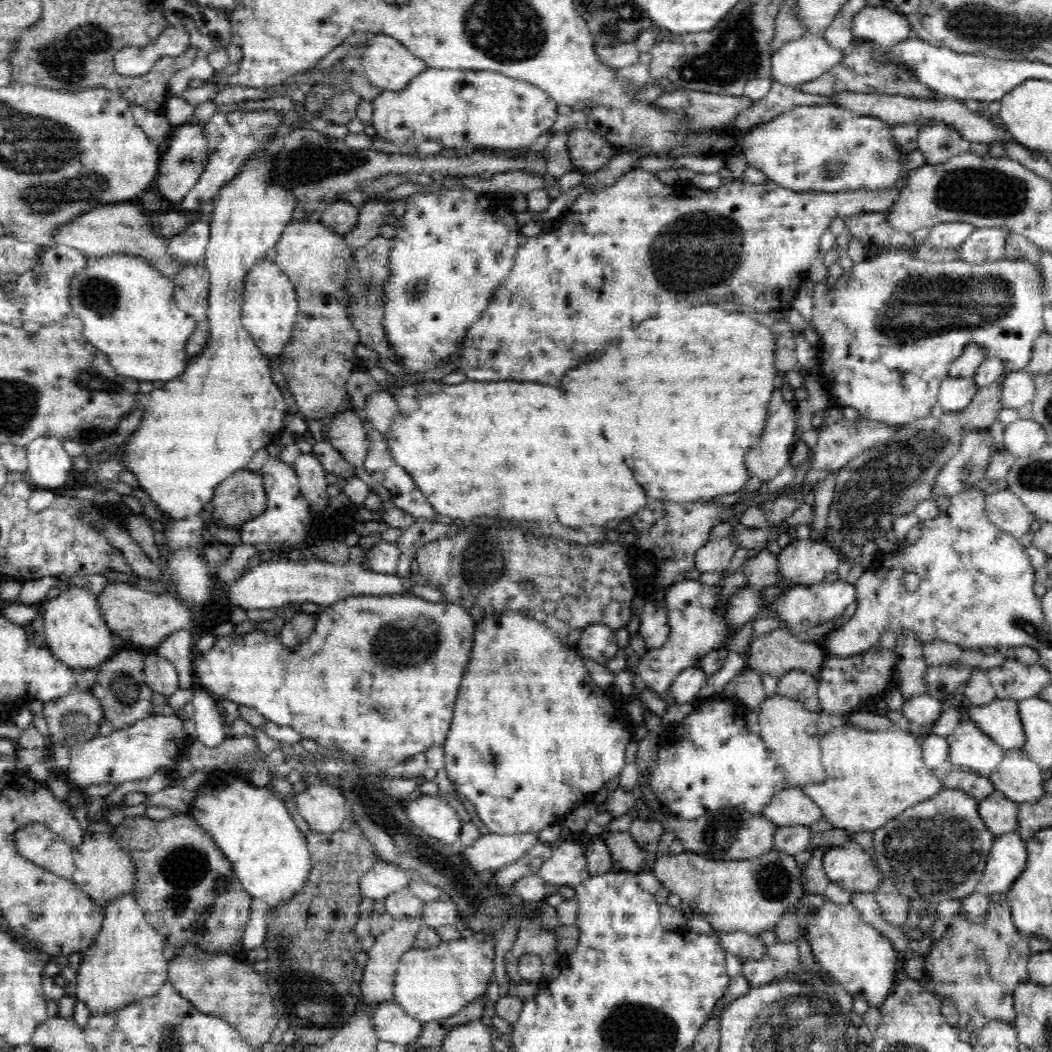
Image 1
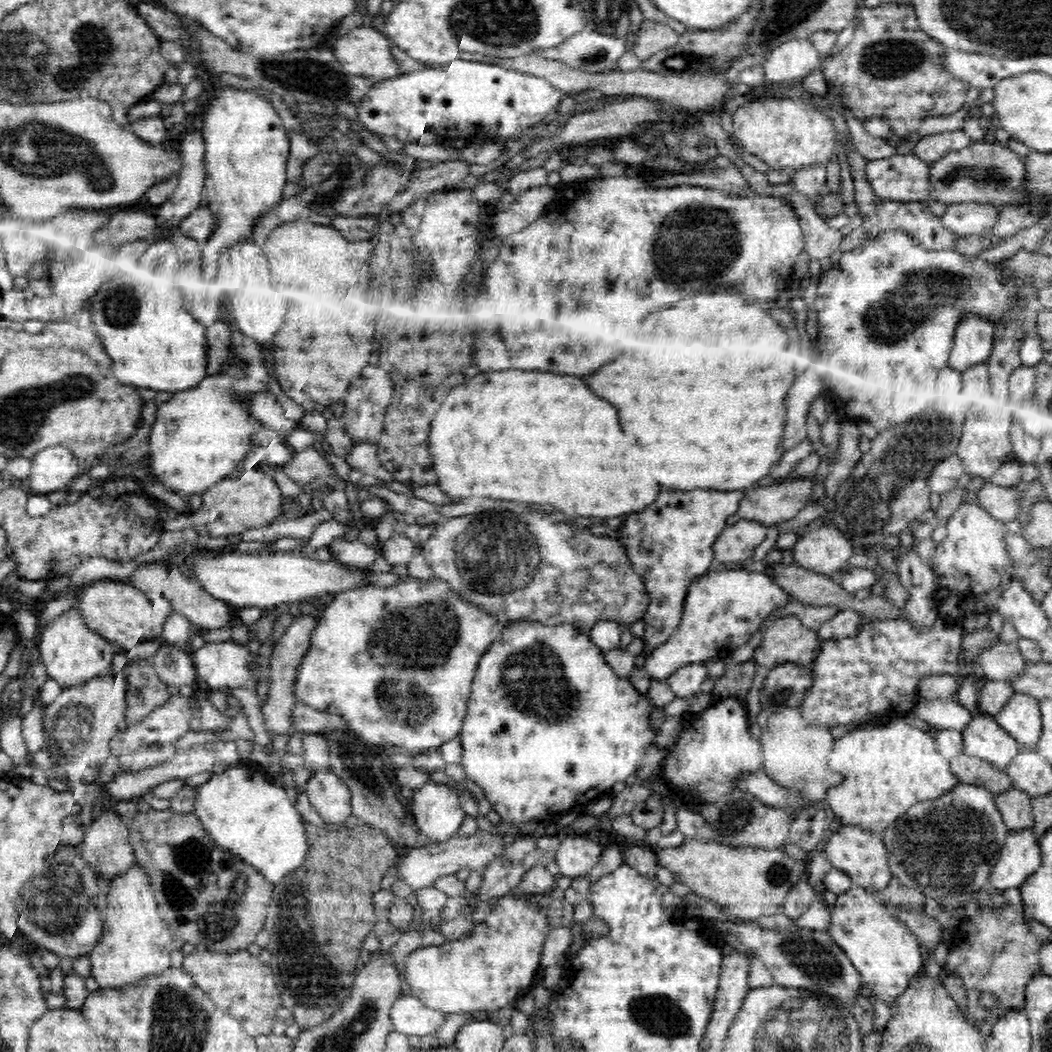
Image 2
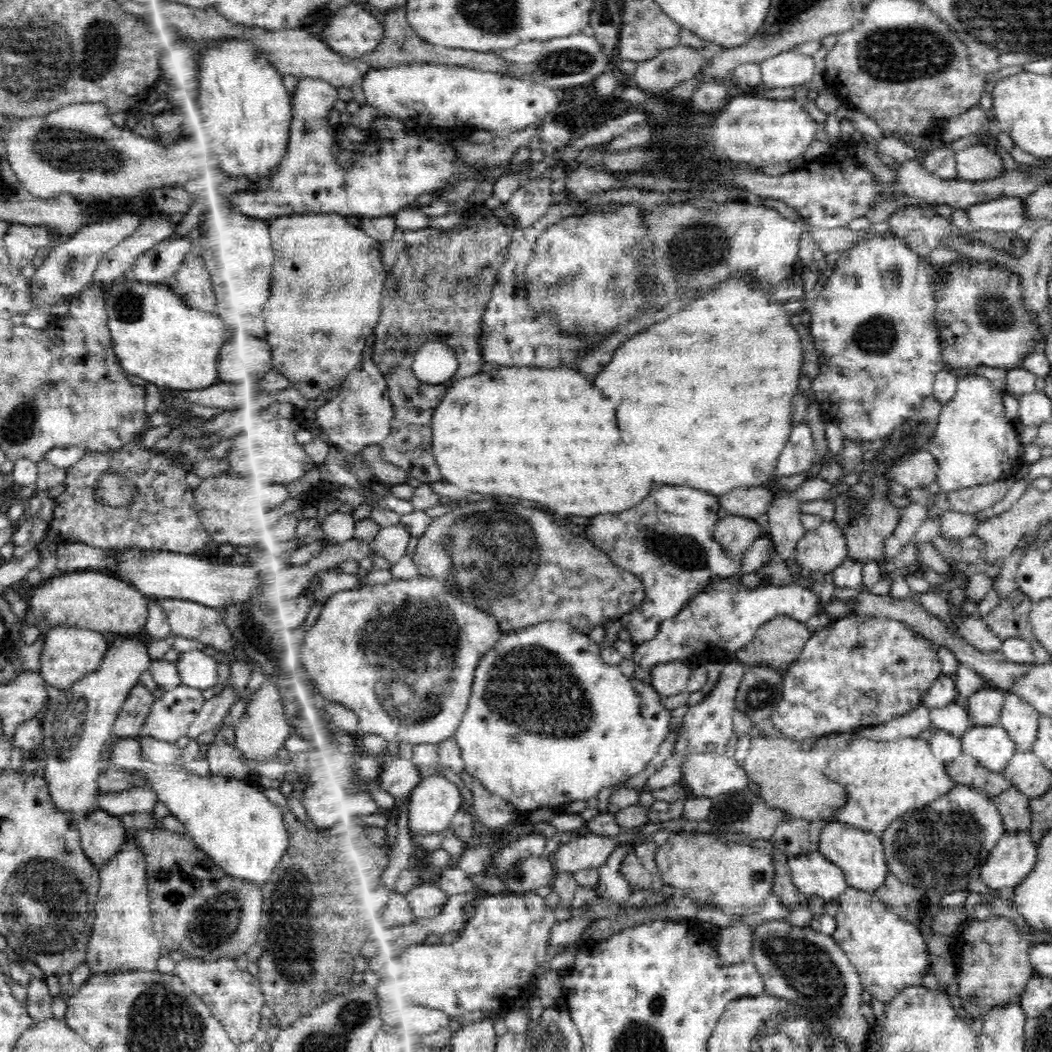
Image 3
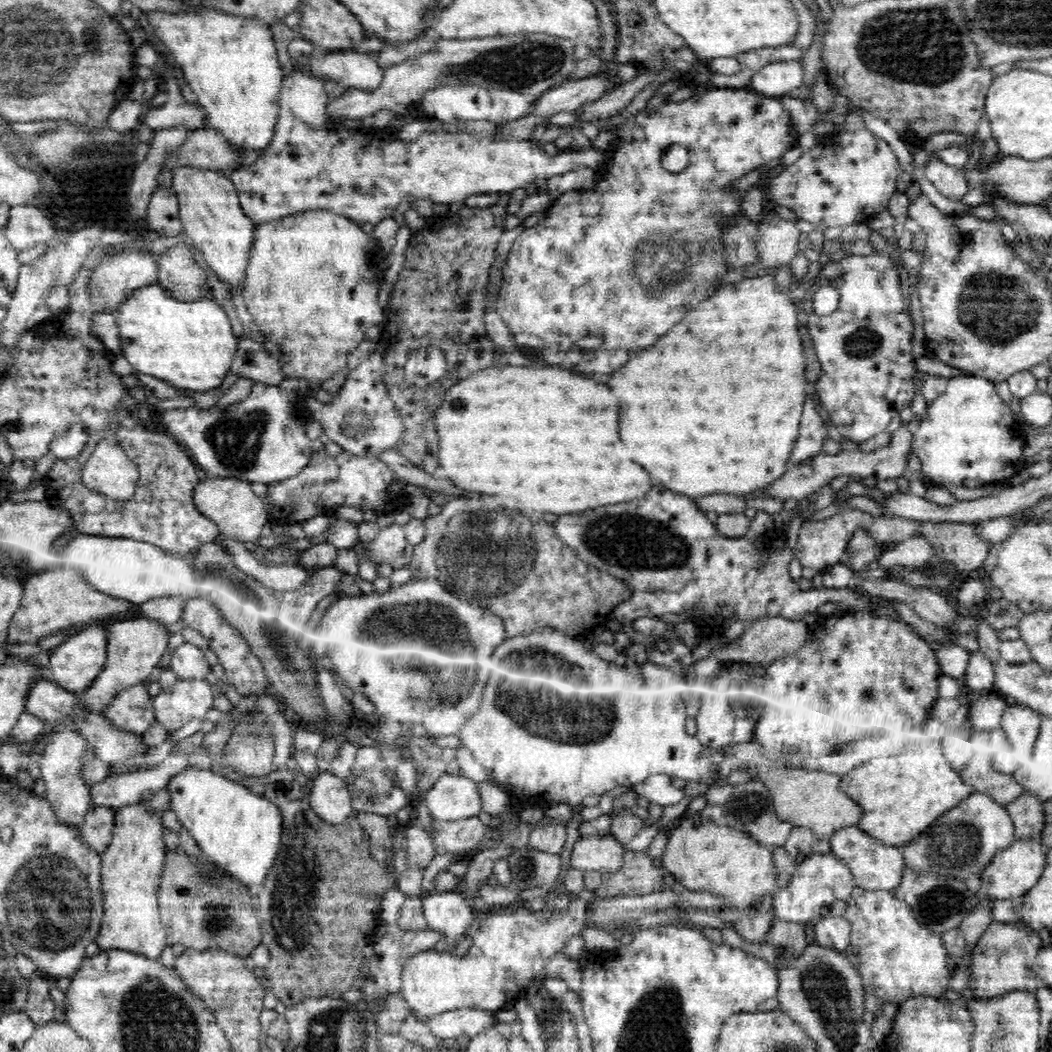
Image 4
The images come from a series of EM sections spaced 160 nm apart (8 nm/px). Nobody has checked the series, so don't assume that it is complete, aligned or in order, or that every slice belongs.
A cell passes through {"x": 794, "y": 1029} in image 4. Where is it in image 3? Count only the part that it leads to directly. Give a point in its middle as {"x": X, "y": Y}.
{"x": 765, "y": 1047}

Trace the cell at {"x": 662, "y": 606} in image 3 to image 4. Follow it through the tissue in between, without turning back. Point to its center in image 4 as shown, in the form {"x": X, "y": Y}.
{"x": 677, "y": 561}

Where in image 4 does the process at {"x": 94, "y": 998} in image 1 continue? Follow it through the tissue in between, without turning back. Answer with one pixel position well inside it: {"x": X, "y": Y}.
{"x": 133, "y": 865}

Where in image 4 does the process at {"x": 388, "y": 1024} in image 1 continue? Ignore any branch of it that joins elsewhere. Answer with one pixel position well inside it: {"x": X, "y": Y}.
{"x": 464, "y": 1022}

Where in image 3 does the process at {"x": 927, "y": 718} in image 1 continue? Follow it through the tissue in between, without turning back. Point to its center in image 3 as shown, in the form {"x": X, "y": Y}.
{"x": 953, "y": 719}

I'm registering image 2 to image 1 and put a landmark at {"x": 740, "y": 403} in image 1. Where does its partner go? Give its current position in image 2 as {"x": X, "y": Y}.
{"x": 749, "y": 398}

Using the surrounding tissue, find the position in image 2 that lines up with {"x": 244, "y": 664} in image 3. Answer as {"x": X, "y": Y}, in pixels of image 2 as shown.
{"x": 252, "y": 655}

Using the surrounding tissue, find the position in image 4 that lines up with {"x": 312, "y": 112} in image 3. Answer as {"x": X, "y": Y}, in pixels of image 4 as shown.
{"x": 307, "y": 115}

